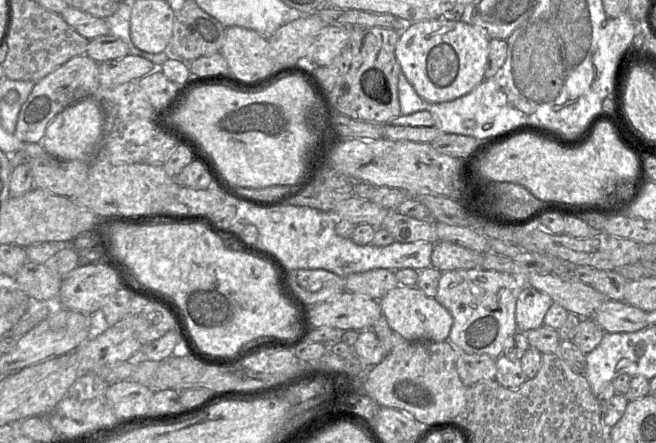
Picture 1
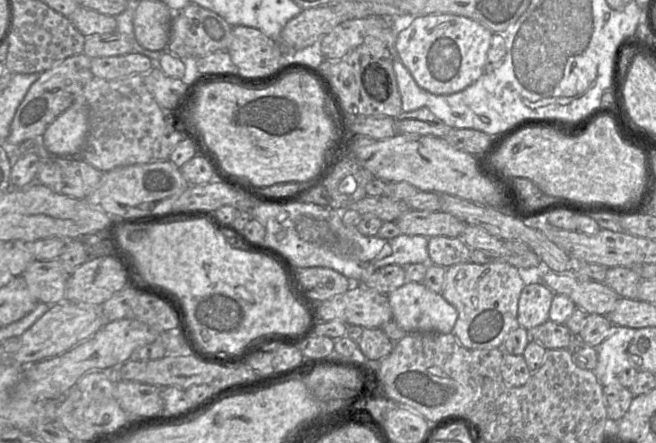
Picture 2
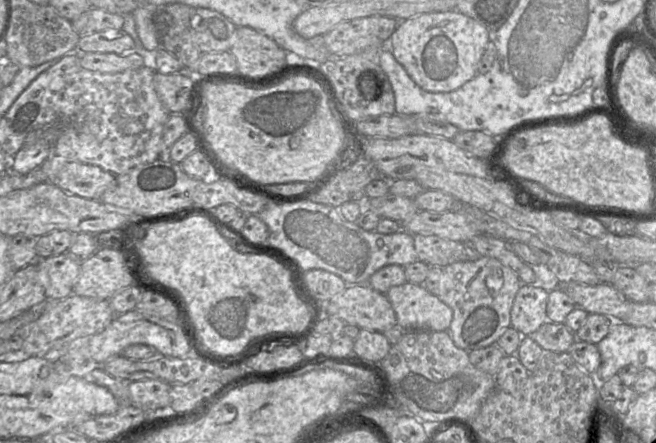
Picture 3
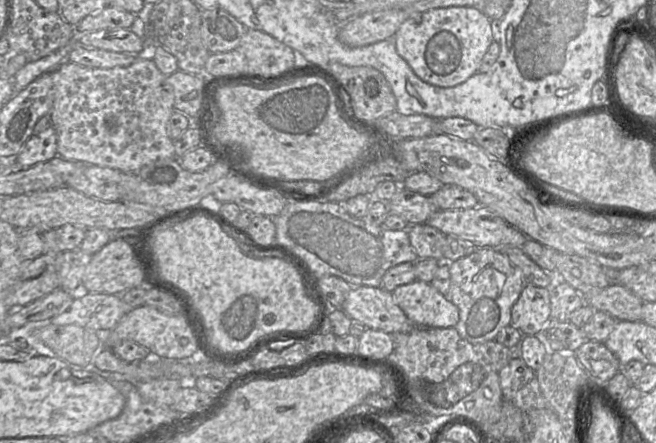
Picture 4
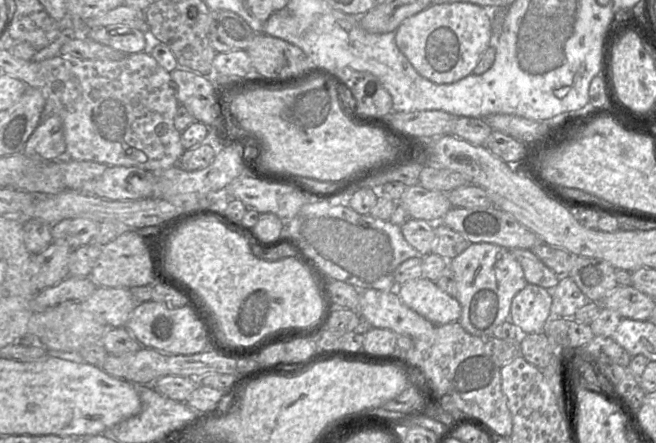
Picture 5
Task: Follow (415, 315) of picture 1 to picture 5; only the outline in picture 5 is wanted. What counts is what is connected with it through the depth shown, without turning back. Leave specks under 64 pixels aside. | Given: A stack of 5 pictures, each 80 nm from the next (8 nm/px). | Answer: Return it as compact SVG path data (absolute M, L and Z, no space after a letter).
M421 277L409 280L402 285L398 285L396 292L405 305L435 325L459 322L462 315L462 307L459 301L441 290L434 281L429 279Z

